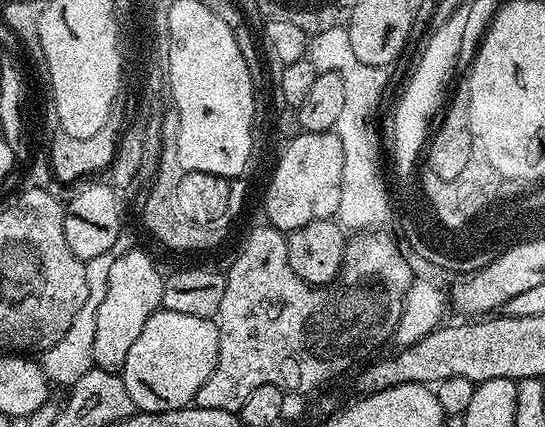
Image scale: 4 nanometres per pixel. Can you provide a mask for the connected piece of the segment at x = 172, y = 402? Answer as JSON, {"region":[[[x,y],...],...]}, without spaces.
{"region":[[[163,309],[155,311],[146,321],[142,333],[130,345],[130,353],[126,353],[126,365],[122,378],[126,385],[126,393],[130,393],[130,401],[136,411],[165,411],[166,409],[182,409],[195,400],[198,389],[206,385],[210,373],[214,373],[218,361],[218,345],[220,329],[215,318],[190,317],[186,313],[174,313]]]}

